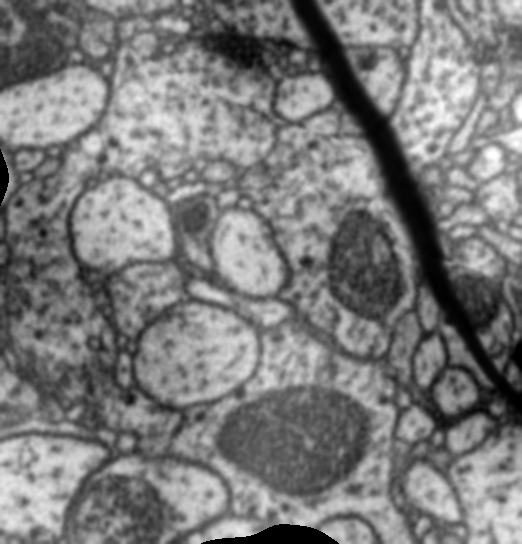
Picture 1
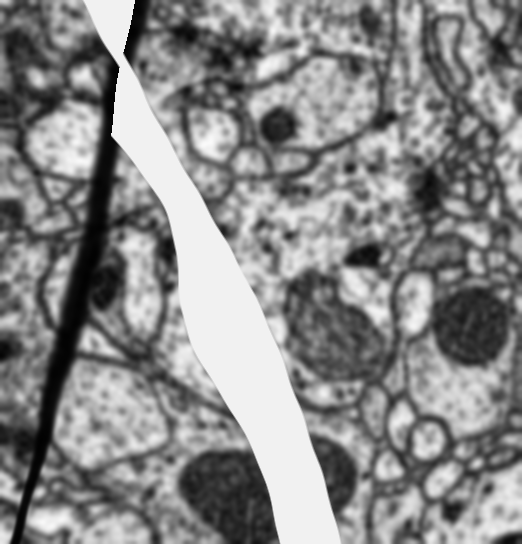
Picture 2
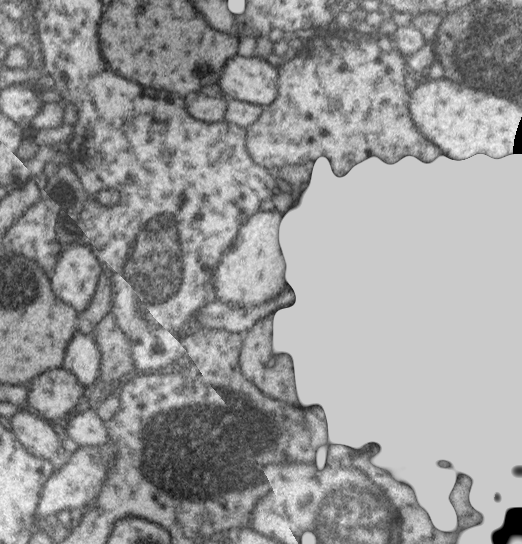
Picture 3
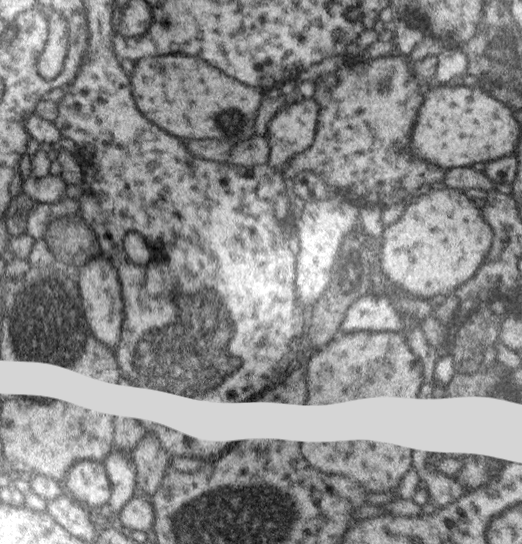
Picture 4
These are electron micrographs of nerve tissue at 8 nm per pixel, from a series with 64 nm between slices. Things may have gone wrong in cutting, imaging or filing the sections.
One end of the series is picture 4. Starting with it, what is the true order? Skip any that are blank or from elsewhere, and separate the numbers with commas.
4, 2, 1, 3

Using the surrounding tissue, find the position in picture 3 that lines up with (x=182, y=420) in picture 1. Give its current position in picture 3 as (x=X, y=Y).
(x=301, y=420)

